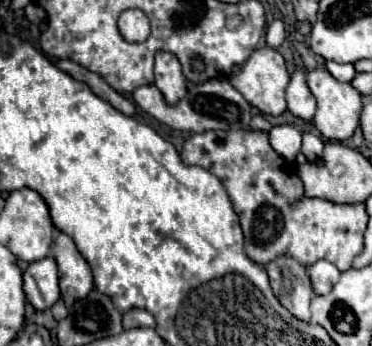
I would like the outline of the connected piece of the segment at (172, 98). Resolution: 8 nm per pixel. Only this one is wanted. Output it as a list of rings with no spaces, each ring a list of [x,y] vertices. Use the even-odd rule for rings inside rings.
[[[165,52],[157,54],[155,86],[163,92],[163,96],[169,104],[173,104],[185,96],[187,80],[183,76],[181,64],[177,62],[177,58],[173,58],[173,54],[165,54]]]

